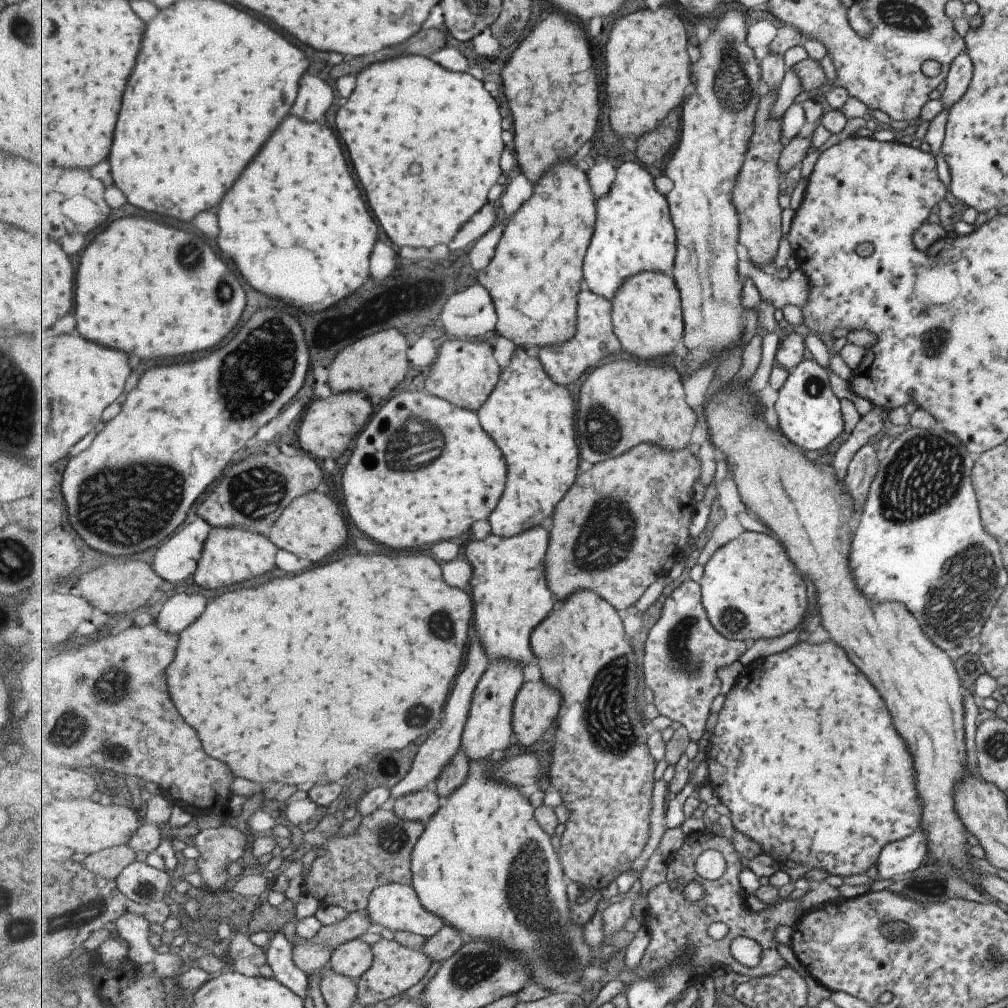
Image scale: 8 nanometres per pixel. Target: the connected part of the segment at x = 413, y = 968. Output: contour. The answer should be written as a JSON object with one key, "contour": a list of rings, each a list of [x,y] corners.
{"contour":[[[381,939],[372,945],[374,950],[373,966],[357,980],[358,1000],[357,1002],[364,1006],[375,1006],[381,1000],[389,1000],[393,996],[404,996],[405,990],[409,990],[411,986],[419,984],[429,968],[431,968],[432,960],[425,952],[410,949],[409,947],[399,944],[399,941],[393,939],[391,941]]]}

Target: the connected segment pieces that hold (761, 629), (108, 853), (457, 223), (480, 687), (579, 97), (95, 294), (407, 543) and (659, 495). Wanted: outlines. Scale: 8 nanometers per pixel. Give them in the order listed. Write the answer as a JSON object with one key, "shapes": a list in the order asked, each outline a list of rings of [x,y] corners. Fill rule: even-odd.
{"shapes":[[[[745,531],[717,549],[704,566],[699,582],[702,584],[702,599],[710,621],[715,629],[730,639],[752,643],[759,638],[779,638],[787,632],[793,632],[807,610],[807,594],[799,570],[791,562],[783,544],[767,534]]],[[[127,844],[107,849],[82,861],[86,868],[97,876],[115,881],[135,860],[137,860],[136,850]]],[[[411,55],[403,58],[394,58],[373,64],[371,68],[363,70],[357,80],[357,88],[353,96],[347,100],[345,108],[339,110],[337,114],[337,128],[339,134],[343,136],[343,142],[347,144],[347,150],[351,152],[351,160],[355,164],[355,172],[361,180],[361,184],[367,188],[367,200],[371,204],[371,210],[375,212],[379,224],[383,230],[389,234],[389,238],[397,246],[415,246],[415,248],[435,248],[439,244],[451,244],[459,230],[475,216],[487,202],[489,202],[489,192],[497,184],[497,180],[503,176],[501,170],[501,156],[505,150],[503,142],[503,116],[499,112],[499,104],[493,98],[493,94],[485,88],[485,84],[475,78],[472,74],[450,72],[433,62],[431,58],[425,56]]],[[[505,658],[491,660],[490,667],[475,689],[472,705],[462,734],[460,748],[471,761],[483,761],[504,753],[511,745],[514,733],[514,704],[525,684],[523,666]]],[[[551,14],[521,44],[503,74],[505,92],[515,114],[517,158],[525,176],[539,182],[551,166],[573,160],[597,134],[601,92],[585,30],[563,14]]],[[[125,218],[105,230],[83,253],[76,288],[76,312],[70,326],[97,344],[135,352],[137,358],[159,360],[211,350],[235,330],[245,306],[247,294],[239,278],[229,270],[227,262],[219,260],[211,244],[203,238],[155,220]]],[[[425,389],[417,392],[404,391],[388,400],[387,404],[384,404],[379,412],[372,416],[370,423],[367,424],[367,428],[363,429],[363,432],[356,440],[354,450],[343,473],[345,506],[348,516],[351,516],[351,520],[373,540],[377,540],[377,542],[385,544],[389,548],[395,548],[397,551],[415,551],[423,550],[423,548],[426,550],[436,542],[451,540],[451,538],[457,538],[457,536],[469,532],[474,524],[479,521],[489,520],[499,506],[503,493],[506,491],[508,474],[509,469],[506,456],[495,440],[491,438],[490,433],[483,428],[477,411],[451,404],[448,400],[436,397]]],[[[651,443],[640,444],[621,458],[597,463],[581,473],[579,484],[565,495],[552,518],[546,572],[551,578],[551,592],[555,592],[554,598],[559,598],[557,604],[579,591],[592,590],[616,609],[627,610],[641,600],[645,590],[657,582],[657,577],[669,576],[675,564],[685,561],[683,546],[691,538],[689,522],[698,502],[691,492],[699,474],[701,460],[688,448],[671,453]]]]}

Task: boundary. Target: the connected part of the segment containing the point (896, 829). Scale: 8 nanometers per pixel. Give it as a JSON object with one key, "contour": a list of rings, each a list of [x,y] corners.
{"contour":[[[801,642],[789,652],[774,653],[755,661],[739,676],[725,697],[717,724],[709,740],[709,748],[705,752],[705,761],[710,772],[708,784],[713,787],[719,802],[730,810],[729,816],[737,831],[758,843],[762,849],[761,852],[769,855],[775,862],[792,860],[807,868],[821,868],[827,872],[830,880],[837,882],[852,874],[865,873],[867,868],[876,862],[880,850],[886,844],[901,840],[918,828],[921,804],[913,790],[911,758],[903,750],[905,750],[905,744],[893,730],[881,698],[877,696],[873,686],[865,680],[865,676],[847,660],[843,650],[835,644]]]}

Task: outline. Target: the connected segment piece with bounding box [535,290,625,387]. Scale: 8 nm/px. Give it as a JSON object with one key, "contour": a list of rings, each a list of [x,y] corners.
{"contour":[[[581,291],[578,300],[578,332],[575,338],[562,345],[551,345],[535,351],[547,374],[560,385],[575,384],[587,370],[593,370],[606,361],[625,355],[622,342],[614,331],[614,305],[593,291]]]}

